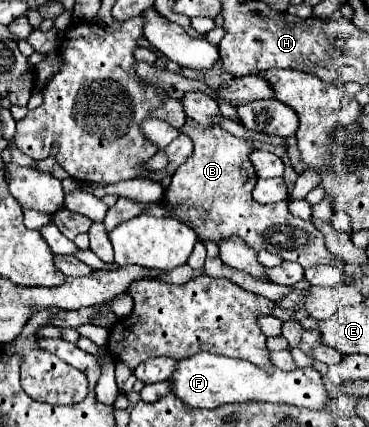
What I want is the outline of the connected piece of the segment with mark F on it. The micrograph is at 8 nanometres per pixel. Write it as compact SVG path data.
M196 353L192 357L180 359L176 369L170 375L172 393L188 407L194 409L214 409L226 403L244 403L244 401L272 401L272 403L288 403L306 409L320 409L326 407L330 401L328 393L324 391L322 377L316 369L298 369L298 371L280 371L274 369L272 373L260 371L260 367L226 355L216 353Z

